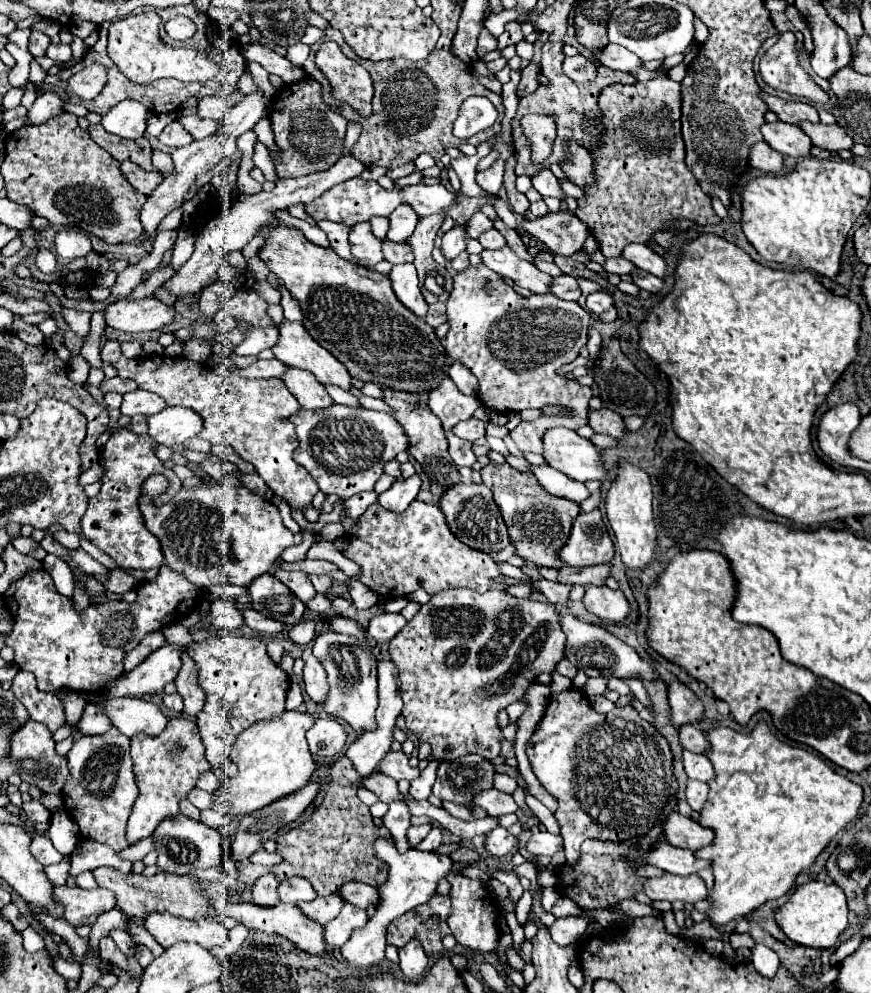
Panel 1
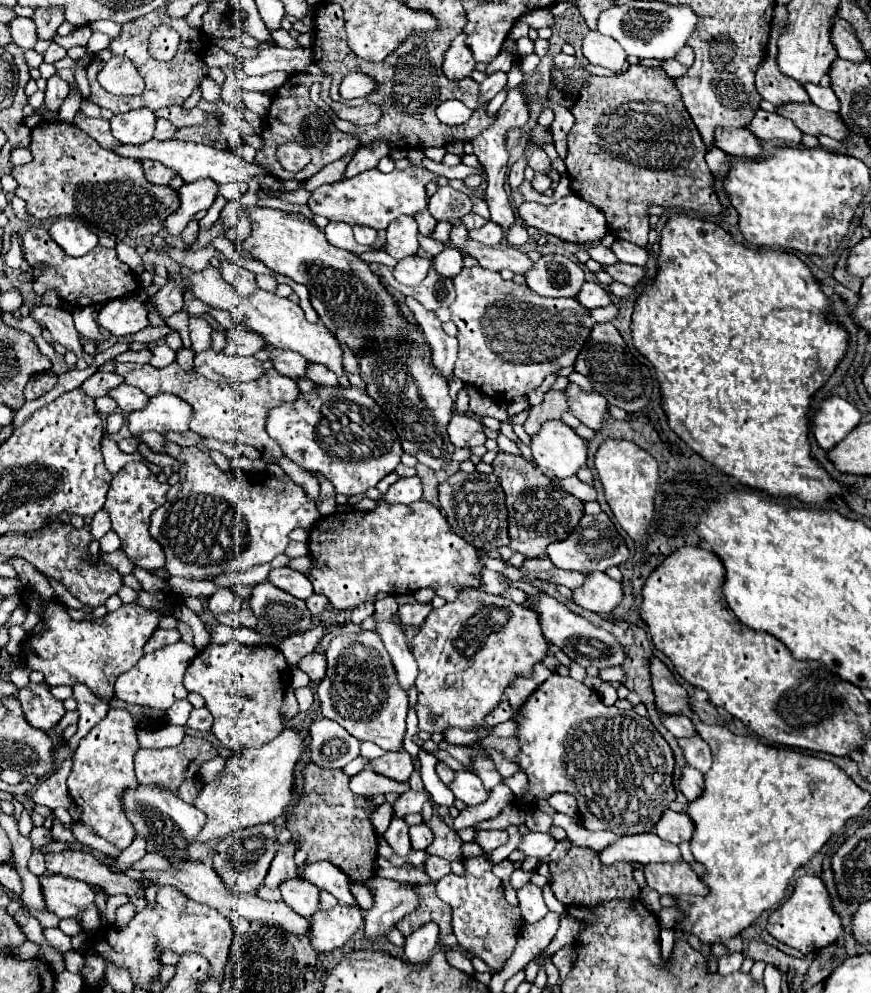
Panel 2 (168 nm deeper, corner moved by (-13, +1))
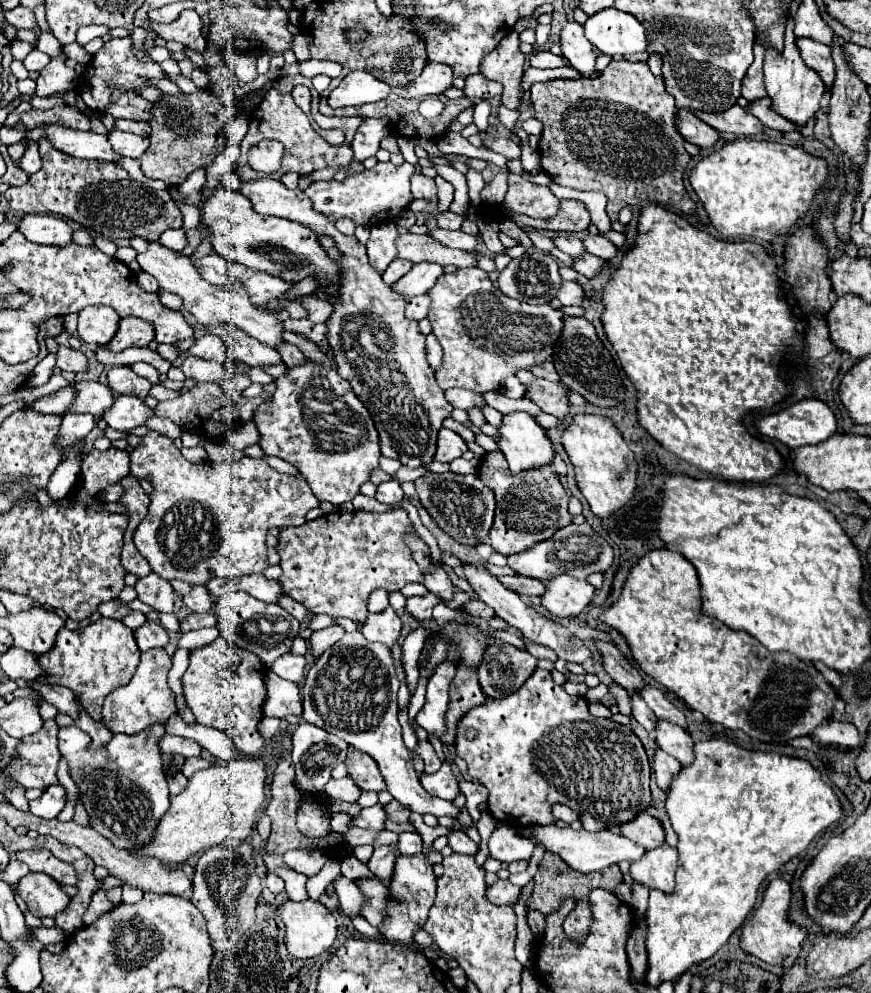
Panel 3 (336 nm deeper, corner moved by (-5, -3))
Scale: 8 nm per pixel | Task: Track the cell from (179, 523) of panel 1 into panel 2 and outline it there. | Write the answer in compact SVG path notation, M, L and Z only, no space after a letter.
M196 446L184 448L178 460L188 464L184 488L174 500L154 510L150 522L150 534L162 544L166 554L166 570L172 576L182 576L188 580L208 580L220 574L242 572L252 566L272 562L274 556L282 554L286 546L292 542L288 538L288 532L292 532L294 528L312 528L316 520L320 520L320 512L316 510L316 504L310 502L304 490L288 478L278 480L268 472L226 474L212 462L208 452L202 452Z

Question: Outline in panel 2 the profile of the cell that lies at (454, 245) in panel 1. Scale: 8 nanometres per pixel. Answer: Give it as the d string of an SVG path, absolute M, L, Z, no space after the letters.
M446 248L444 252L440 252L432 266L436 268L438 274L446 276L446 278L454 278L462 268L464 268L464 262L462 262L462 254L456 250L456 248Z

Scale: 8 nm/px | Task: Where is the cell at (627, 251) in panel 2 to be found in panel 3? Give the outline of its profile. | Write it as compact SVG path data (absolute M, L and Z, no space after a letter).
M582 236L582 244L586 244L586 252L598 256L598 258L604 258L604 260L612 260L616 256L616 246L606 240L604 236Z

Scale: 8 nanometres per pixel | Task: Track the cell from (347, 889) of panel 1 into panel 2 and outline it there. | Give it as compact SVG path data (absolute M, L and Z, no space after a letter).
M314 862L304 868L304 878L316 884L320 890L326 890L338 898L338 902L344 904L356 904L354 894L350 892L350 880L346 874L342 874L334 864L330 862Z

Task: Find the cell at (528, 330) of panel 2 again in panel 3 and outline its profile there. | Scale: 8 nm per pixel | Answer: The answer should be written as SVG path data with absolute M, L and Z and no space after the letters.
M458 268L454 274L442 274L438 284L430 288L430 310L428 320L432 324L432 334L442 346L442 364L436 368L436 382L442 390L448 388L466 388L472 392L490 392L498 390L500 382L506 376L514 376L516 370L524 370L534 364L542 364L552 358L552 348L562 334L564 314L554 310L550 304L524 304L520 300L508 298L502 294L480 268Z

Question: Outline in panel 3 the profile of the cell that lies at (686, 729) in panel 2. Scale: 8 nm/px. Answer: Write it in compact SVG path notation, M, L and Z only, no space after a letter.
M630 694L630 706L632 706L632 716L638 724L642 724L648 732L654 732L654 724L656 724L656 716L650 708L646 708L646 702L636 696L636 694Z

